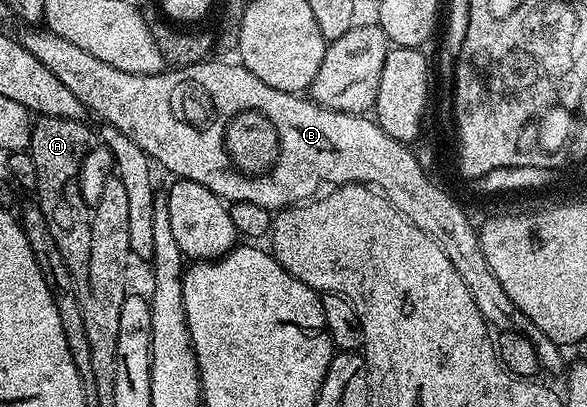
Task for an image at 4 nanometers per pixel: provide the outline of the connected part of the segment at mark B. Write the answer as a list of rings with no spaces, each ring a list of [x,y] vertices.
[[[28,26],[23,29],[24,33],[19,33],[18,39],[22,46],[26,46],[26,50],[30,50],[30,54],[34,54],[34,58],[38,58],[38,62],[42,62],[42,66],[46,66],[46,70],[50,70],[50,74],[55,74],[58,79],[70,89],[78,98],[78,102],[82,102],[85,109],[97,112],[101,116],[104,124],[112,124],[121,132],[126,134],[126,138],[130,138],[130,142],[135,142],[137,146],[142,146],[142,150],[147,154],[148,159],[160,164],[168,172],[173,172],[173,177],[182,180],[193,180],[202,186],[206,186],[206,190],[210,190],[215,196],[220,197],[225,202],[237,204],[238,202],[254,202],[254,206],[262,206],[269,210],[283,210],[298,204],[311,201],[317,195],[316,183],[319,180],[325,180],[326,183],[332,184],[328,186],[343,186],[346,184],[367,184],[376,189],[377,192],[394,205],[401,214],[412,223],[418,230],[422,230],[431,240],[438,242],[440,249],[446,254],[446,258],[450,258],[450,262],[454,262],[454,270],[458,270],[458,275],[462,277],[462,282],[466,282],[466,290],[470,290],[470,298],[474,298],[474,306],[478,306],[478,310],[484,316],[487,322],[497,333],[501,332],[517,332],[522,334],[530,342],[530,346],[534,346],[534,354],[538,354],[538,362],[541,369],[546,373],[556,372],[560,367],[565,367],[566,361],[560,357],[562,352],[561,345],[556,344],[546,334],[542,334],[542,330],[538,330],[538,326],[534,326],[534,322],[530,322],[530,318],[526,318],[526,314],[522,314],[522,310],[518,310],[518,306],[514,306],[514,302],[510,302],[510,298],[506,294],[506,290],[502,290],[502,282],[498,282],[498,278],[494,278],[494,270],[490,270],[490,262],[486,262],[486,254],[482,254],[482,246],[480,245],[480,233],[477,225],[468,221],[468,216],[463,212],[465,210],[462,204],[453,199],[449,199],[449,191],[444,188],[440,189],[435,179],[424,172],[419,164],[417,153],[411,147],[402,142],[398,142],[394,138],[390,138],[390,134],[386,134],[386,130],[382,130],[375,119],[369,118],[364,114],[355,112],[339,112],[338,110],[330,110],[329,108],[321,108],[315,100],[305,98],[303,95],[294,92],[283,92],[282,90],[274,90],[274,86],[266,86],[266,82],[262,82],[262,78],[254,78],[254,74],[250,74],[250,70],[246,70],[243,64],[233,62],[227,64],[224,60],[216,60],[217,58],[209,58],[201,64],[194,66],[186,66],[185,68],[172,68],[171,70],[161,70],[154,74],[130,74],[118,70],[114,66],[110,66],[110,62],[102,62],[102,58],[94,58],[94,54],[86,54],[86,50],[82,50],[79,46],[74,46],[74,42],[66,42],[66,38],[58,38],[58,34],[47,30],[37,30],[35,27]]]

